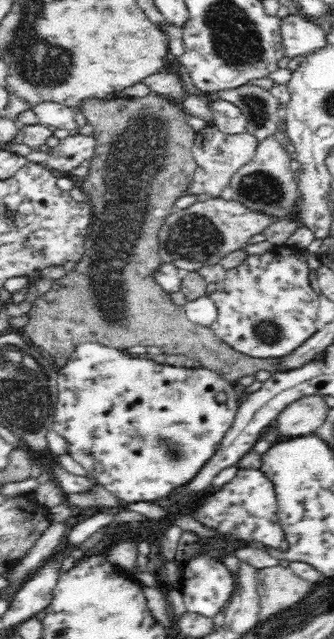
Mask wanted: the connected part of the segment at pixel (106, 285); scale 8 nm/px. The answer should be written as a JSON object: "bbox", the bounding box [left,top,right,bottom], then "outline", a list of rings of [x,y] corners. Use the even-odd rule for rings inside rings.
{"bbox":[21,92,279,382],"outline":[[[153,92],[146,95],[146,97],[116,97],[114,99],[108,99],[106,103],[98,98],[88,99],[85,102],[80,103],[78,107],[86,117],[87,123],[94,127],[93,135],[99,140],[94,157],[90,161],[91,174],[90,181],[88,181],[88,189],[86,189],[86,193],[83,193],[83,195],[87,197],[87,202],[90,204],[91,212],[93,213],[91,224],[88,229],[88,235],[86,236],[85,250],[83,255],[79,257],[79,260],[76,261],[76,266],[72,271],[68,271],[60,279],[54,280],[50,291],[46,291],[46,293],[41,294],[40,297],[32,301],[32,307],[30,307],[30,311],[27,313],[28,323],[22,327],[21,335],[25,339],[28,339],[28,341],[32,341],[34,345],[42,347],[42,349],[52,357],[52,361],[56,363],[56,367],[64,367],[64,363],[72,357],[72,352],[76,349],[77,345],[82,343],[99,343],[100,345],[114,347],[118,350],[126,350],[128,347],[134,347],[134,345],[142,345],[142,347],[159,347],[166,354],[174,353],[191,356],[198,360],[202,364],[202,367],[219,372],[221,376],[226,376],[230,382],[236,382],[236,380],[241,377],[255,374],[260,370],[267,370],[274,373],[275,365],[279,358],[254,358],[238,354],[237,351],[234,351],[228,344],[219,340],[219,337],[213,333],[211,328],[204,328],[202,326],[197,327],[193,324],[187,318],[184,306],[173,303],[170,300],[170,294],[162,289],[162,286],[155,280],[155,273],[163,263],[157,252],[159,249],[158,235],[161,225],[166,219],[166,216],[175,210],[174,204],[176,203],[176,199],[180,199],[181,193],[189,186],[189,182],[193,178],[193,172],[196,171],[197,166],[192,153],[196,131],[194,131],[194,128],[187,123],[187,113],[171,103],[170,100],[162,98]],[[112,313],[122,315],[120,319],[124,319],[124,321],[108,321],[108,315],[112,315]]]}

